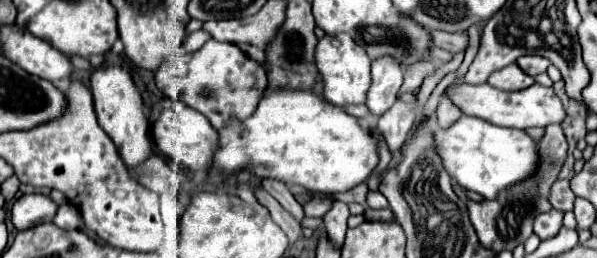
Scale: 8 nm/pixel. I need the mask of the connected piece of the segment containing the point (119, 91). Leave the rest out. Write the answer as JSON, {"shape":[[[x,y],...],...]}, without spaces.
{"shape":[[[102,67],[92,73],[90,79],[92,95],[94,95],[94,109],[98,115],[100,127],[108,133],[108,137],[114,141],[122,161],[128,165],[128,169],[136,169],[140,161],[146,161],[152,155],[152,145],[148,141],[148,117],[142,109],[142,95],[136,89],[132,77],[122,67]]]}

